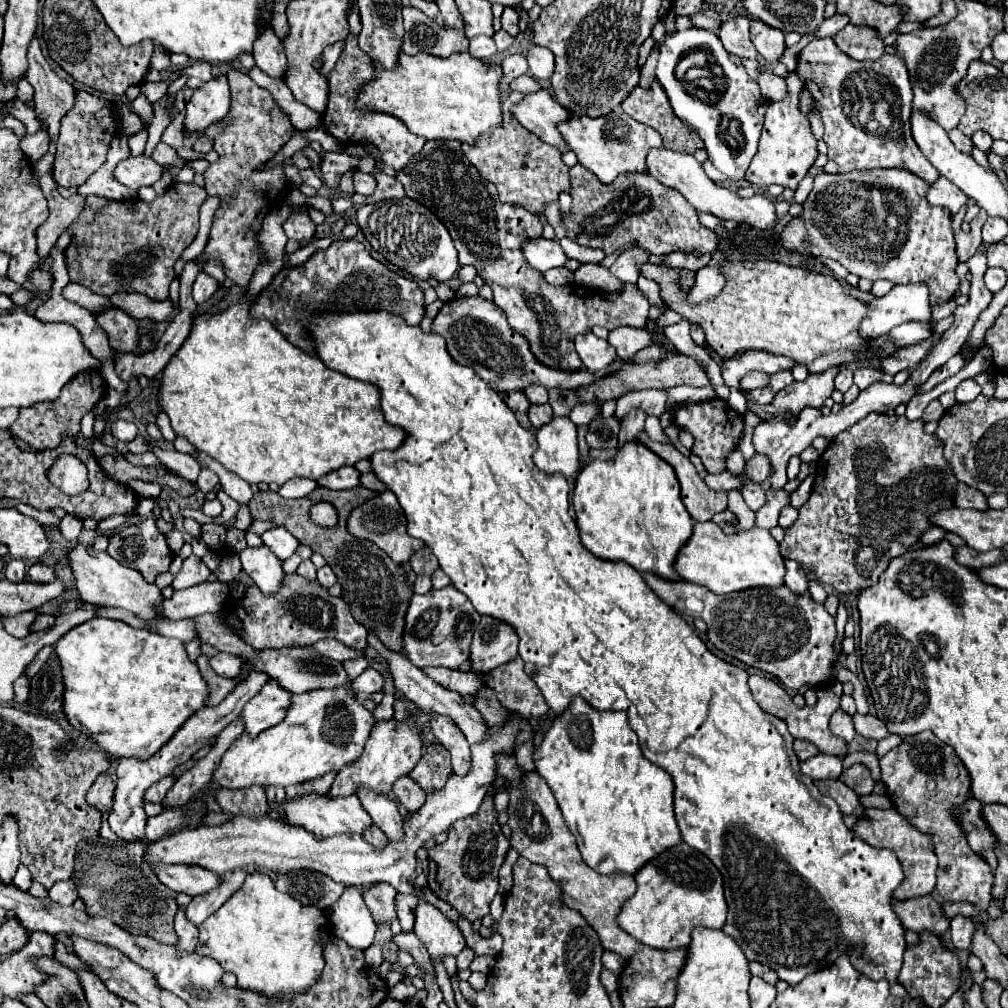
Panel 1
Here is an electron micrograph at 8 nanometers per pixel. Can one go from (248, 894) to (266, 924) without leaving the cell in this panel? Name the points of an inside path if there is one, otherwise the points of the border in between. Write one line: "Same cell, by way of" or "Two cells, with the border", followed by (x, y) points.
Same cell, by way of (259, 918)

